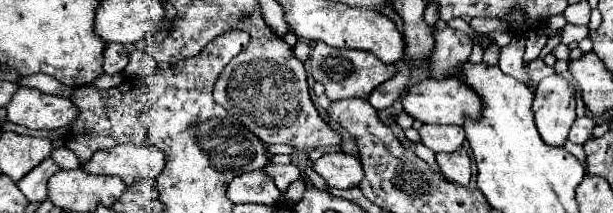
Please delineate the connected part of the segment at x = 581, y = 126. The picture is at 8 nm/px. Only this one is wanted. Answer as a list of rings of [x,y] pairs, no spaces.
[[[583,116],[583,118],[575,118],[573,126],[571,126],[571,132],[569,132],[569,140],[573,144],[583,144],[589,136],[591,136],[591,130],[593,130],[595,122],[593,118],[589,116]]]

